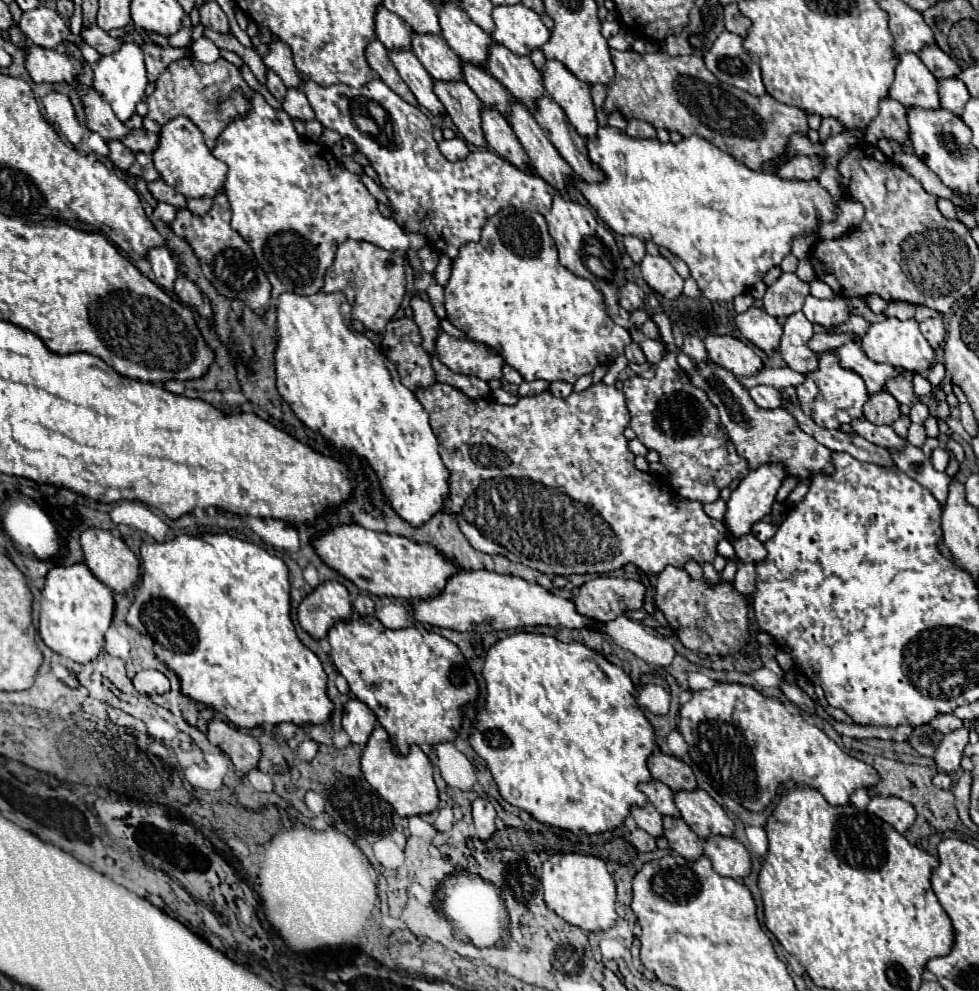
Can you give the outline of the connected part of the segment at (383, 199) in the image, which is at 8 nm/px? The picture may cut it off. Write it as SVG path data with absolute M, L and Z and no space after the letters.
M363 174L363 176L361 176L361 180L365 182L367 190L369 190L369 192L371 192L371 194L373 194L373 196L375 196L375 198L381 202L381 204L385 204L385 206L391 210L391 204L387 202L387 196L383 194L383 190L381 190L381 188L379 188L379 186L377 186L377 184L375 184L375 182L373 182L373 180L367 176L367 174Z

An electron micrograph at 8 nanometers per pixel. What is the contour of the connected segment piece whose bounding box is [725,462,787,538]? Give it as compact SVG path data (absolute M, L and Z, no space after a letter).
M763 464L755 470L751 470L739 484L739 488L735 492L731 492L731 498L727 502L727 512L725 512L725 520L727 520L727 526L729 526L729 532L733 538L737 536L743 536L743 534L749 534L751 532L751 526L761 520L765 514L769 514L771 510L771 504L775 502L775 496L777 496L777 490L781 486L781 482L785 480L787 476L787 470L783 464Z

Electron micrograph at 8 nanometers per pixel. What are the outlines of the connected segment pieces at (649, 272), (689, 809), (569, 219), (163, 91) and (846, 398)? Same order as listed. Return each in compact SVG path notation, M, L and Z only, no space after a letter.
M645 254L641 260L641 272L645 282L665 298L677 298L683 290L683 278L675 272L667 258Z
M703 788L677 790L675 806L679 808L681 818L699 838L709 838L713 834L733 836L731 818Z
M561 194L553 196L553 208L545 214L545 220L549 224L549 234L557 244L559 262L565 268L569 268L573 274L593 282L593 286L603 292L607 312L613 318L613 322L623 326L631 334L631 338L641 346L641 350L647 356L649 364L657 364L661 360L663 352L665 352L663 344L659 340L647 338L639 328L635 328L633 322L631 322L629 312L623 310L617 302L617 288L621 288L625 284L625 268L621 266L621 254L617 250L617 244L615 244L615 238L613 238L611 230L607 226L603 226L601 222L597 222L597 218L593 216L589 206L581 206L577 202L565 200L565 198L561 198Z
M185 56L173 64L157 78L155 90L147 96L149 114L147 118L155 120L157 124L165 124L175 116L187 116L195 122L195 126L203 132L205 144L209 148L215 146L215 138L219 132L237 116L249 110L249 86L241 78L241 72L231 62L219 58L213 64L203 64L193 56Z
M831 352L819 354L819 368L807 374L807 380L797 386L797 398L803 412L815 420L821 428L839 428L841 424L849 424L855 418L863 416L863 404L869 394L863 384L863 378L851 370L843 370Z

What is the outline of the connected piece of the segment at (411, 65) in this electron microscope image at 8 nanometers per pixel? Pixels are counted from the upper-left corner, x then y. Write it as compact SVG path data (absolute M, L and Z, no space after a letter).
M389 50L387 54L389 54L391 64L397 68L399 76L403 78L403 82L415 94L417 102L423 108L427 108L429 112L441 114L443 112L443 104L433 94L433 78L423 68L423 64L417 60L417 56L411 50Z

